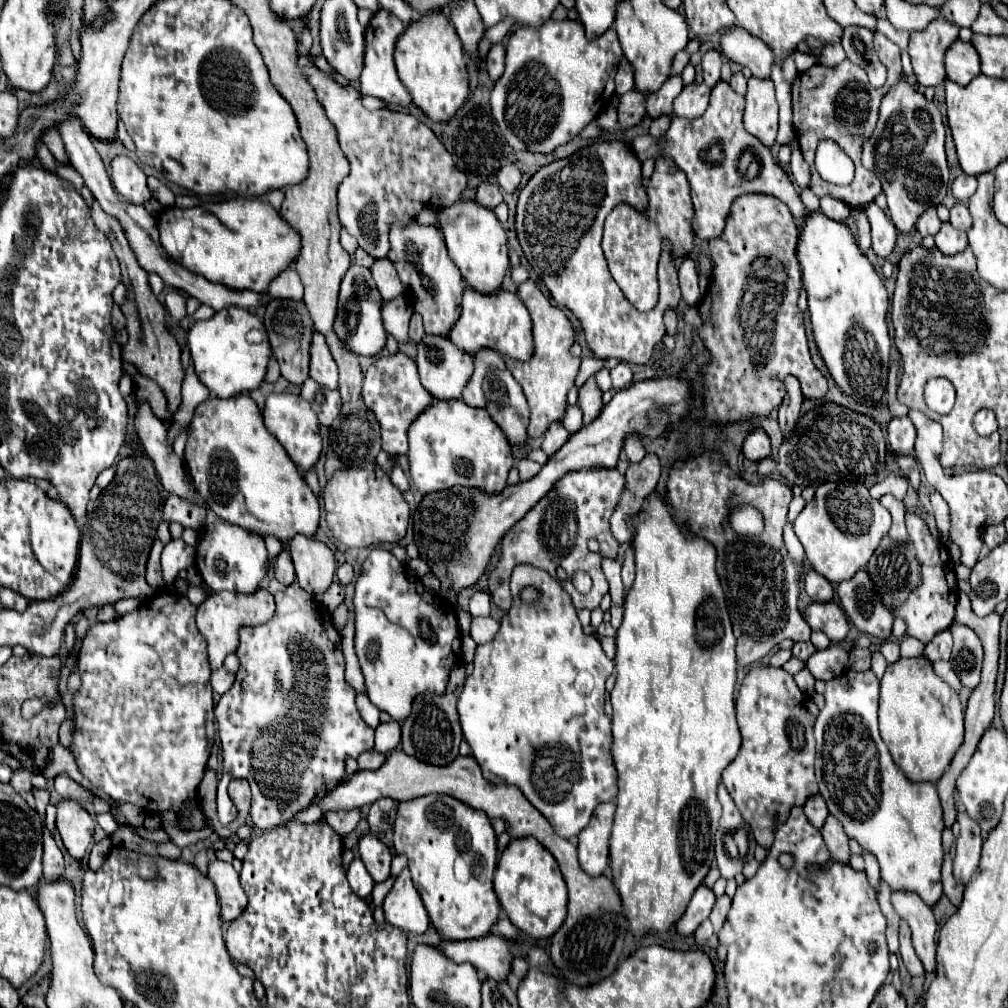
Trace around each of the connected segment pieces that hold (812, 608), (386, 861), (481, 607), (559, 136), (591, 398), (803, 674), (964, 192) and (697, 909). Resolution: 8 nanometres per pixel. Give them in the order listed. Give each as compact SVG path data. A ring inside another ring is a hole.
M810 602L804 608L804 620L812 630L822 630L832 644L848 634L848 620L842 608L834 602Z
M372 832L362 834L360 842L358 842L358 852L360 852L360 860L368 868L374 882L384 882L390 878L392 854L390 854L388 846L376 834L372 834Z
M476 592L470 598L470 614L472 616L490 616L490 596L486 592Z
M548 20L544 26L532 30L532 26L520 26L512 32L506 46L506 70L502 78L494 84L490 104L492 116L498 122L506 142L514 150L528 152L554 152L558 146L570 142L580 130L590 124L600 112L608 108L610 98L614 96L614 76L620 60L624 58L618 34L614 28L608 28L600 38L588 40L584 36L584 26L576 20Z
M588 378L578 390L578 408L584 414L584 424L592 422L602 410L602 392L596 386L594 378Z
M802 668L802 670L794 676L794 680L796 680L798 688L800 688L806 696L812 696L812 694L814 694L814 678L812 678L812 674L808 674L806 668Z
M960 174L954 182L952 182L952 194L958 202L966 202L970 200L970 196L976 192L976 178L974 176L966 176L966 174Z
M700 884L686 908L686 912L682 914L682 918L676 922L676 930L680 936L690 936L708 916L714 904L714 894L710 888L706 888L704 884Z

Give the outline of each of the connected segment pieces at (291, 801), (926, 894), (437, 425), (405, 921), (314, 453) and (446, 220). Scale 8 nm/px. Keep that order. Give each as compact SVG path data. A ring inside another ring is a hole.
M296 582L286 586L276 594L276 612L274 616L260 626L242 626L240 628L240 644L238 644L240 670L236 672L236 682L232 692L224 694L214 708L214 716L218 722L218 734L222 740L222 778L218 782L218 820L224 826L230 826L238 810L228 796L228 784L234 778L244 778L252 786L252 820L260 830L276 828L284 822L290 822L292 816L312 804L312 798L324 790L324 786L332 786L332 782L340 782L346 778L344 760L346 756L358 758L364 750L374 746L374 730L362 720L358 708L354 704L354 688L344 678L344 656L340 650L340 634L332 624L326 608L318 610L318 602L308 596ZM274 676L280 676L284 694L280 694L274 686ZM292 712L300 712L306 716L306 724L312 728L296 728L296 736L292 728L270 728L276 724L288 724L292 720ZM310 730L316 736L316 744L300 744L300 738L310 736Z
M848 670L846 684L826 684L826 706L814 726L816 736L816 778L820 794L824 796L828 810L842 822L846 834L856 838L858 844L870 850L880 864L882 880L892 890L912 890L928 906L934 906L942 896L940 868L944 860L942 852L942 808L936 786L932 782L912 782L904 776L898 764L892 760L884 740L878 732L878 678L872 670Z
M434 400L408 428L408 462L414 488L422 494L452 486L502 490L514 464L512 446L506 434L492 420L488 410L468 406L464 400Z
M404 870L400 878L396 878L394 888L384 898L382 910L384 910L386 922L402 932L424 934L428 930L430 918L420 900L420 894L412 884L408 870Z
M270 394L266 398L266 408L264 408L264 426L268 432L272 432L278 442L284 446L286 454L292 458L292 462L302 470L310 470L322 452L322 438L318 432L318 418L316 414L310 410L308 402L304 402L300 396L294 394Z
M458 200L448 208L438 212L440 230L444 234L448 254L458 266L466 284L478 292L496 292L504 280L508 264L508 246L506 232L498 222L496 214L484 206L478 206L476 200Z

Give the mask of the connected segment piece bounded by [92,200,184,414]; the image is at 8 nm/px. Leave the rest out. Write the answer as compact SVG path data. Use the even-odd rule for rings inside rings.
M94 200L94 204L92 204L92 220L94 220L98 230L108 234L108 238L112 242L112 248L116 252L116 258L120 260L120 266L122 266L122 282L128 288L126 302L124 302L124 314L126 314L126 320L128 320L126 326L128 326L130 340L122 348L122 358L126 362L134 364L140 370L140 374L154 380L162 388L162 392L166 394L166 400L168 400L168 412L174 414L176 408L180 406L180 386L182 386L184 372L182 372L182 366L180 366L180 346L176 344L176 340L166 330L164 306L154 296L152 288L148 284L148 272L138 264L136 254L130 248L130 242L126 238L126 232L122 228L120 220L106 214L102 210L102 206L98 204L98 200Z

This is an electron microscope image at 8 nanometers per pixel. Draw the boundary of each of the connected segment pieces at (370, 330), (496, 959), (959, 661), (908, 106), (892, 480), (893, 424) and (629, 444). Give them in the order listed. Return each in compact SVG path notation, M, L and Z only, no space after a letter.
M352 264L348 268L348 274L342 280L340 288L340 302L338 302L338 320L336 320L336 334L342 336L342 342L350 350L354 350L358 356L376 356L382 352L386 344L386 330L382 326L380 318L380 306L382 296L376 288L376 282L368 268Z
M482 936L474 940L444 940L442 952L456 964L470 962L478 972L492 980L506 980L510 974L512 952L502 936Z
M954 624L950 628L954 638L952 658L950 664L954 672L958 674L964 688L974 690L980 682L980 670L982 670L982 642L976 636L976 632L964 624Z
M902 74L896 86L882 98L878 126L862 150L864 166L874 170L882 182L898 234L910 232L918 216L930 206L938 206L946 196L948 164L944 154L944 124L938 108L926 106L924 94Z
M890 474L886 480L874 484L874 486L869 489L869 492L874 499L880 499L882 494L892 494L892 496L904 500L904 496L906 496L906 492L908 492L908 480L906 480L906 476L902 476L902 474Z
M908 416L890 420L890 424L888 424L888 442L892 446L892 452L912 454L914 440L916 440L916 430L914 430Z
M634 436L626 438L624 450L626 450L626 454L628 454L628 460L630 460L630 462L640 462L640 460L644 458L644 454L646 454L646 450L644 450L642 442L640 442L640 440L636 440Z

